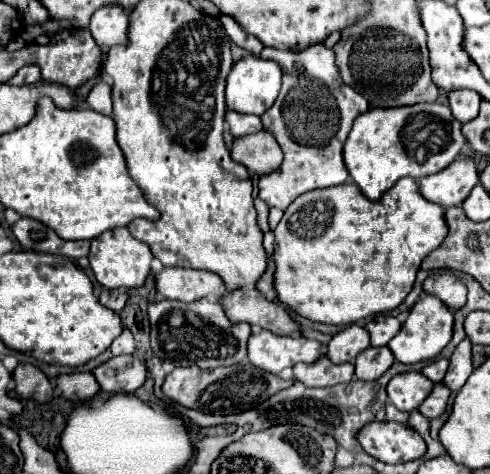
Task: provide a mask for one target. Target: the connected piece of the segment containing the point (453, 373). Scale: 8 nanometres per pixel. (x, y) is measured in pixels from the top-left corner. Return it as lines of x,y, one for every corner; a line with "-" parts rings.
468,338
462,340
456,346
456,350
454,350
454,354
450,358
450,368
448,368
442,384
446,388
450,388
452,392
458,392
464,386
464,382
468,380
468,376
472,374
472,360
470,360
472,352
470,352
470,346
472,344
470,344

